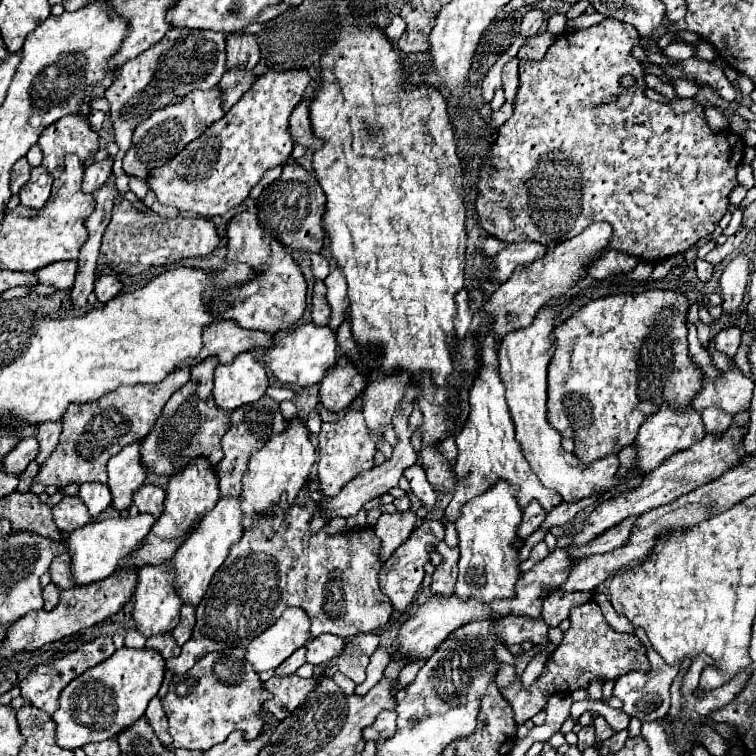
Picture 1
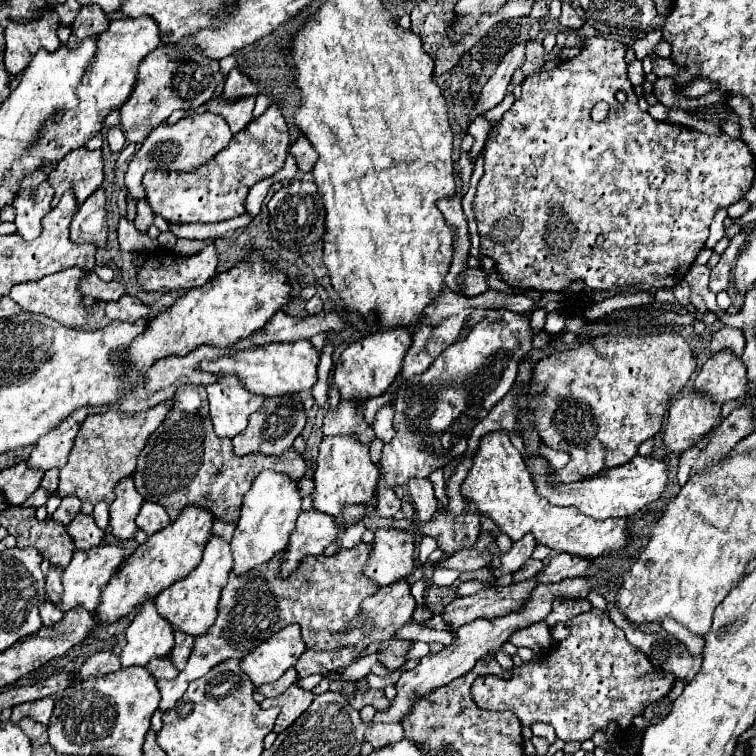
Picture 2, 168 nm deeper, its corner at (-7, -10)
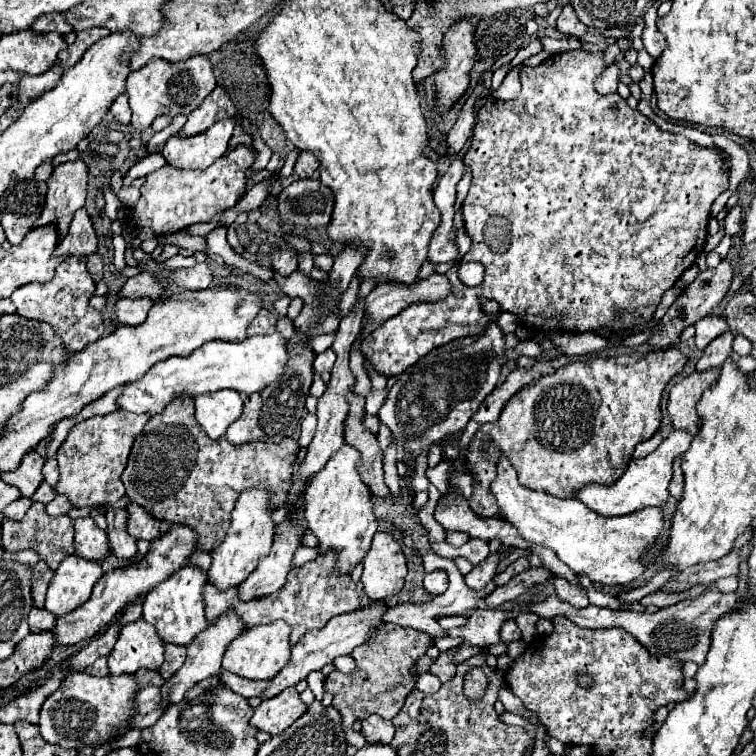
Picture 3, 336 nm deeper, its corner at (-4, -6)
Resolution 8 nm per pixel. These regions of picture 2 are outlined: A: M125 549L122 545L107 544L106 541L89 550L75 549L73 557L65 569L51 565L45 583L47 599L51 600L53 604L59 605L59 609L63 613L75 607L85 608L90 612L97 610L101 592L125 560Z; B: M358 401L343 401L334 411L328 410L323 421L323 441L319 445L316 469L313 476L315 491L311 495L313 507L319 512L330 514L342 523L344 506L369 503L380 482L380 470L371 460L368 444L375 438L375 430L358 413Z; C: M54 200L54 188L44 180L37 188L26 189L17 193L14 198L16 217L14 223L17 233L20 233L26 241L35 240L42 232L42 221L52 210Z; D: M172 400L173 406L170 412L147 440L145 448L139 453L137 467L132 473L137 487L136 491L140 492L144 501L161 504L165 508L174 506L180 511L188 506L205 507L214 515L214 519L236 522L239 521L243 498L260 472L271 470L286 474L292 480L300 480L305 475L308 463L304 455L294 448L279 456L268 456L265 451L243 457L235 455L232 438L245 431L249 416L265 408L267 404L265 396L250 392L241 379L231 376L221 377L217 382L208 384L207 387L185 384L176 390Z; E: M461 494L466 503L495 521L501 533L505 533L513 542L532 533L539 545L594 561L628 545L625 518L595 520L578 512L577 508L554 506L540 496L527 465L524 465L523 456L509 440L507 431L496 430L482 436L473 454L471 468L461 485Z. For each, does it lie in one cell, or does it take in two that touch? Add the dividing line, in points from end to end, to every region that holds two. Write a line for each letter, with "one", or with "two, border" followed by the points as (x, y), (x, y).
A: two, border (64, 569), (60, 576), (62, 587), (59, 604)
B: two, border (324, 436), (352, 433), (362, 443), (367, 444)
C: one
D: two, border (206, 387), (207, 407), (213, 432), (222, 438), (231, 439)
E: one

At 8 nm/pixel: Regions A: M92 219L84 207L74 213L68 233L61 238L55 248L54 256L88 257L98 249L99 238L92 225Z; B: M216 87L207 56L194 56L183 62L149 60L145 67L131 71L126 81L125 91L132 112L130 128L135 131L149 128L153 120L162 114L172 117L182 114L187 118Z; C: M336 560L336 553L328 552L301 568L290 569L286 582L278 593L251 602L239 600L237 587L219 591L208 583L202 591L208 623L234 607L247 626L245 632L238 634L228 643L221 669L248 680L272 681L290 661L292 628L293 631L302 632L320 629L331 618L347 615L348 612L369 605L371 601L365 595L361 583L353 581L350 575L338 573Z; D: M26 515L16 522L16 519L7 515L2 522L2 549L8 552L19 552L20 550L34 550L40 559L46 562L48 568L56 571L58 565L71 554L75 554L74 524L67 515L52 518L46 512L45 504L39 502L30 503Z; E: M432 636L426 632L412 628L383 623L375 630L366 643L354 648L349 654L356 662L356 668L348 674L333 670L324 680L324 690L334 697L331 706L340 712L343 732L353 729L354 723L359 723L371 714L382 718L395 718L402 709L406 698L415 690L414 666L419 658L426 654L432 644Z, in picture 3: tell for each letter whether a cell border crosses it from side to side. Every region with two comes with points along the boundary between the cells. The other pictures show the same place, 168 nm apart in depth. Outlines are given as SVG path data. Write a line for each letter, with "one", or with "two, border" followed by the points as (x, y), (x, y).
A: one
B: one
C: two, border (247, 628), (260, 623), (269, 623), (277, 619), (282, 619), (291, 628)
D: one
E: one

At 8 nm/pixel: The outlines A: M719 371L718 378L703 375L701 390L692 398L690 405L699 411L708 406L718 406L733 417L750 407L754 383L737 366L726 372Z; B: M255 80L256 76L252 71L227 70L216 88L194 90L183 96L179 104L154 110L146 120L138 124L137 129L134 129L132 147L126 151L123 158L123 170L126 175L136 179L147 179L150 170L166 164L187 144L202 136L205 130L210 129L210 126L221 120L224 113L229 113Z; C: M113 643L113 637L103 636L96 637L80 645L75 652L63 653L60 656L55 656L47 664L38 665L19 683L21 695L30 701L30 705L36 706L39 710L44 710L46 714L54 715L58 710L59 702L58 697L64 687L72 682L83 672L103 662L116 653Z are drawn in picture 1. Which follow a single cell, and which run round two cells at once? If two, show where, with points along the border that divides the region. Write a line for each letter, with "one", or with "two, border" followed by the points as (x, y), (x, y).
A: one
B: two, border (217, 88), (220, 101), (223, 113)
C: one

